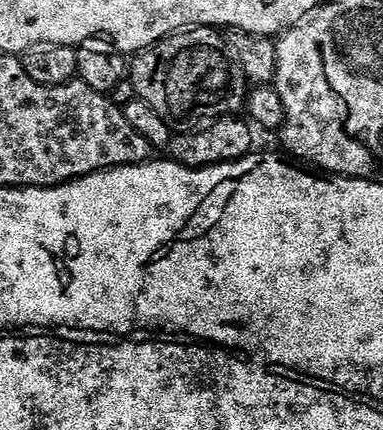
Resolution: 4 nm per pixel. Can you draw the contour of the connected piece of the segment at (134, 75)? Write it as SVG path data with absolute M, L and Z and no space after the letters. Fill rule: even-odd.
M212 28L182 30L132 57L131 79L138 97L146 100L170 126L189 126L197 119L212 122L246 111L251 88L221 36Z

